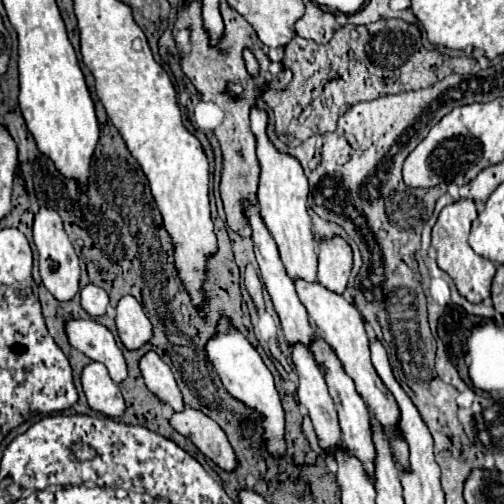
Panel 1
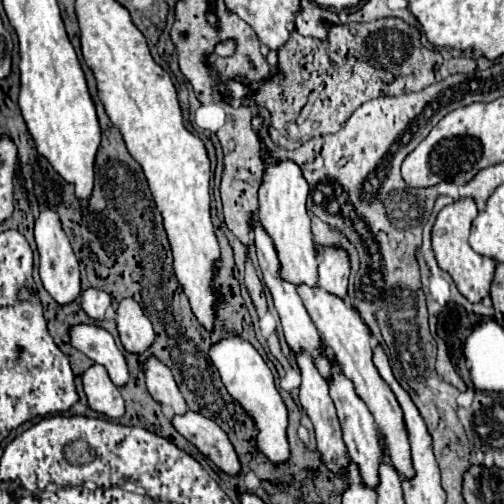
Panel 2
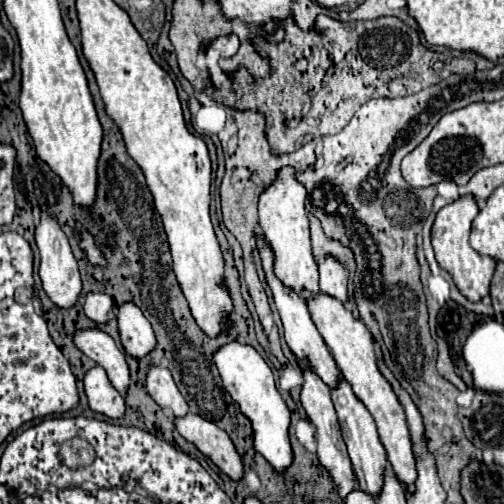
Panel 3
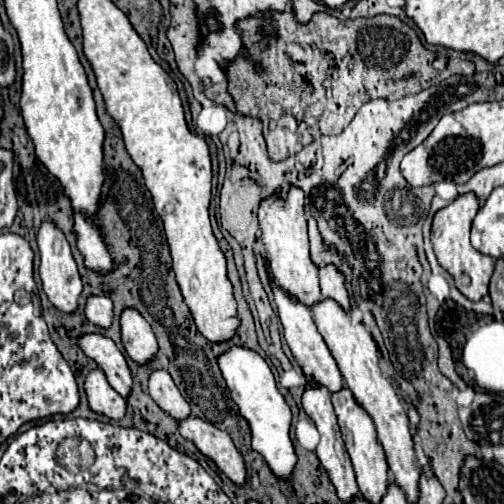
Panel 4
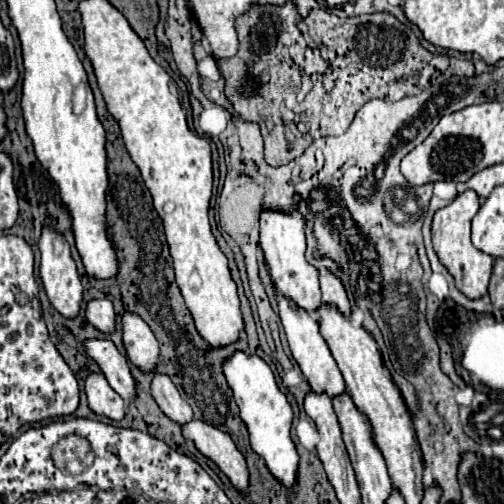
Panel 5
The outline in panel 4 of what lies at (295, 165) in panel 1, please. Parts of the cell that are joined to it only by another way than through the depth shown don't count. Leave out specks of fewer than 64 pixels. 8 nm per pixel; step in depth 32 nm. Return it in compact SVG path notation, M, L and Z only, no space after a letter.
M292 188L288 200L268 198L260 204L260 242L264 246L266 262L270 268L270 276L274 282L290 296L294 296L306 308L312 308L320 302L320 286L318 286L318 268L312 264L308 254L308 228L304 216L304 194L298 188Z

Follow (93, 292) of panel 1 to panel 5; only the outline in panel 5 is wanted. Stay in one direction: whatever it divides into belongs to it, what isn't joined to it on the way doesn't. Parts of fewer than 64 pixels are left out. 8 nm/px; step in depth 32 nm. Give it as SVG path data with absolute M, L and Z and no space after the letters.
M92 300L86 308L86 320L100 332L112 334L116 324L116 314L110 300Z

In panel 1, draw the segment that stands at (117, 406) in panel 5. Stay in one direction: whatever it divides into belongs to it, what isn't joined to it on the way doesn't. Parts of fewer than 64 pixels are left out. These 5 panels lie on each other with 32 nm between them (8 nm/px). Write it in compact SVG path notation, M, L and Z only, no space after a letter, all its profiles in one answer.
M92 362L84 368L82 388L92 410L110 418L118 418L124 414L124 398L120 396L118 384L114 384L108 376L104 364Z

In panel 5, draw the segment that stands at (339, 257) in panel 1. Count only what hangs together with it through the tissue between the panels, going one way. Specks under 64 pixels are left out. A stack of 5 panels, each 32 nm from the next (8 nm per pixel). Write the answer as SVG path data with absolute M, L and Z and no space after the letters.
M324 274L320 276L320 290L322 290L322 302L336 306L336 310L344 316L350 318L350 302L346 296L346 290L342 282L334 274Z

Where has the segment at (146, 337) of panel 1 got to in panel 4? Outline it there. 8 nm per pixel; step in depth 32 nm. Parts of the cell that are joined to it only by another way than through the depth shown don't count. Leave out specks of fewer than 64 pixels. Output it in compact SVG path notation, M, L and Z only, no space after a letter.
M126 308L120 314L120 328L126 354L140 366L152 362L158 354L158 342L150 324L136 310Z

